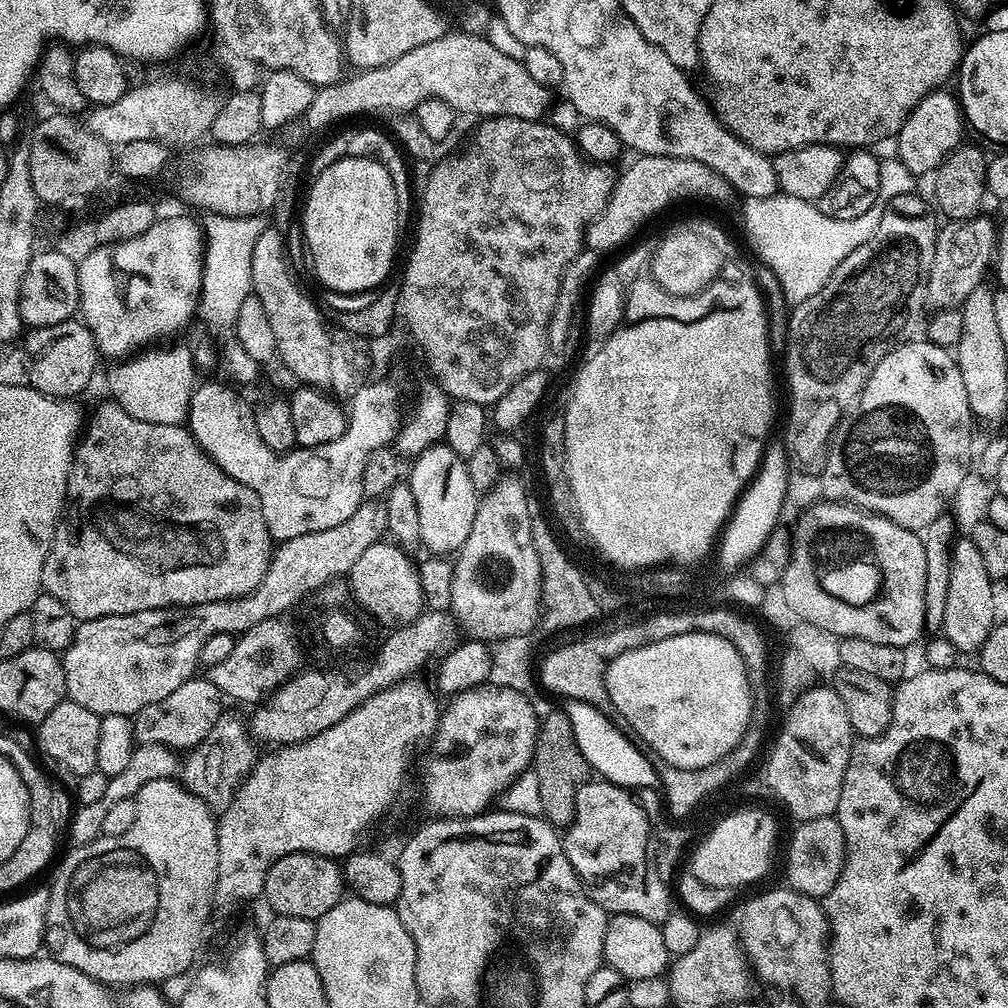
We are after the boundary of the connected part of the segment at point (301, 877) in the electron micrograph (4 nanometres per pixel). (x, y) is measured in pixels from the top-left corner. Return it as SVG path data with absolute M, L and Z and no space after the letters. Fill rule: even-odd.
M312 852L286 854L270 866L262 896L268 899L275 915L317 921L345 899L344 874L341 865L333 857L315 856Z

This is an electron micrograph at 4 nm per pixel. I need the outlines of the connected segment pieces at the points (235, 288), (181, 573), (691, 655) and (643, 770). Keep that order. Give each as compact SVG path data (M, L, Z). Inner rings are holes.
M209 215L204 222L205 257L203 286L200 293L199 313L210 322L232 324L244 298L252 293L253 274L251 259L254 245L260 234L268 227L263 215L259 216L218 216Z
M107 403L98 405L89 420L87 417L86 431L79 437L76 445L76 459L72 461L72 473L68 479L68 499L62 519L56 526L52 549L50 554L46 554L46 566L42 566L41 589L47 595L58 598L58 602L62 602L62 606L66 606L70 614L74 614L80 622L103 616L134 614L138 610L173 606L190 608L206 602L249 596L263 582L274 551L274 541L266 526L266 518L262 518L262 502L258 502L258 494L254 494L250 486L242 486L242 482L232 478L207 456L184 424L142 422L126 414L120 404Z
M705 632L678 634L674 638L662 638L662 642L642 646L638 650L626 650L626 654L618 654L618 658L610 661L608 669L604 672L604 681L608 697L612 705L616 707L616 712L624 715L626 722L630 722L630 726L634 726L634 730L638 730L638 734L642 734L642 738L646 738L648 745L670 766L694 770L718 762L726 754L730 754L730 750L734 750L738 746L738 742L744 736L744 731L748 729L749 722L752 721L754 705L752 703L752 685L748 683L748 671L736 647L718 634L706 634Z
M577 700L567 701L563 707L563 712L570 718L579 750L601 779L633 790L640 788L657 789L659 787L660 779L649 759L613 726L608 716L602 714L596 707L590 706L589 703L578 702Z

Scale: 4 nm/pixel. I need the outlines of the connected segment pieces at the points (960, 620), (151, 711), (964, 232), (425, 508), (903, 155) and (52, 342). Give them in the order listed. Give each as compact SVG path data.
M957 539L952 545L950 590L946 594L946 614L948 615L948 619L944 621L942 629L942 635L950 642L954 642L957 653L979 653L982 642L986 642L990 630L996 627L998 623L998 617L996 617L996 592L992 588L995 588L994 581L990 578L990 574L986 574L986 566L983 562L982 554L975 548L972 539Z
M205 678L188 680L174 694L162 698L162 702L150 702L134 717L137 741L141 744L162 744L173 750L191 750L210 734L214 722L222 715L221 692L217 686Z
M981 214L978 216L972 216L968 220L948 220L947 223L937 231L936 234L936 245L934 246L934 262L930 262L930 274L928 275L928 281L926 282L926 290L928 291L926 300L929 305L933 304L933 309L941 310L941 309L959 309L966 302L966 298L970 298L970 294L974 294L974 290L980 284L985 283L986 277L984 275L989 275L990 265L993 263L996 250L998 247L998 228L997 225L992 225L992 220L987 214Z
M433 444L411 461L410 483L418 502L418 530L420 542L432 554L455 554L462 542L470 538L470 526L474 526L474 514L480 505L476 484L468 473L465 457L454 454L447 444Z
M937 90L922 98L918 106L914 106L910 118L906 118L902 126L900 135L895 137L895 151L906 170L910 170L917 178L923 178L927 172L928 175L935 173L943 160L956 148L961 147L960 135L963 132L966 132L966 121L959 99L953 93L951 96L948 90Z
M79 319L58 322L58 326L42 326L31 329L22 340L22 347L28 355L29 380L31 387L42 394L55 396L57 400L76 398L79 392L88 388L96 372L98 349L94 334Z

